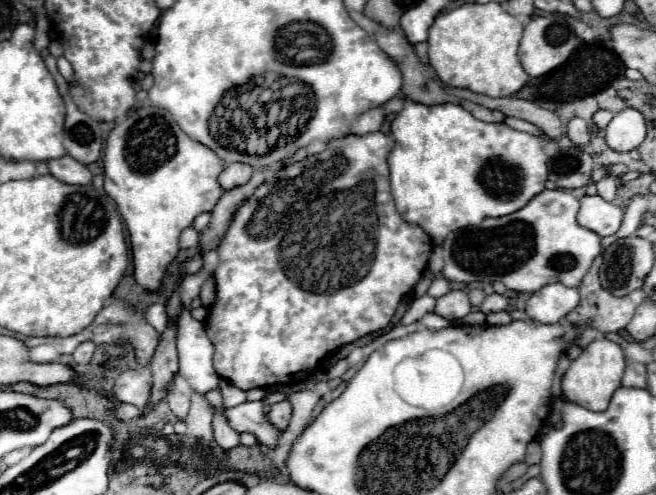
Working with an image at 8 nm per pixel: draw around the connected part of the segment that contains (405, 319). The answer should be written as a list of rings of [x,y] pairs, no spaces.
[[[420,296],[420,298],[416,298],[412,304],[410,304],[410,308],[406,310],[406,314],[402,316],[402,324],[412,324],[412,322],[416,322],[416,320],[420,320],[424,314],[428,314],[428,312],[432,312],[434,310],[434,304],[436,304],[436,300],[432,298],[432,296]]]

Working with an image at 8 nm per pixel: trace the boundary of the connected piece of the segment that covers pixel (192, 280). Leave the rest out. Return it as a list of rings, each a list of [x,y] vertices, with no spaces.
[[[202,274],[184,276],[184,280],[182,280],[182,284],[180,284],[180,290],[182,290],[180,296],[182,296],[182,304],[184,304],[186,308],[190,308],[192,300],[198,296],[202,282],[204,282],[204,276],[202,276]]]

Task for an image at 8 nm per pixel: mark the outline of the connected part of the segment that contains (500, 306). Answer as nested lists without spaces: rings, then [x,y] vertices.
[[[488,294],[484,298],[484,302],[480,304],[480,310],[484,314],[490,314],[490,312],[500,312],[500,310],[506,310],[508,308],[508,298],[506,296],[500,296],[500,294]]]

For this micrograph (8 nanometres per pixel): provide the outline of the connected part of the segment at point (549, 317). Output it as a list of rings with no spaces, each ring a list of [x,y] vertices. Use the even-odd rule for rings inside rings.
[[[560,282],[546,284],[538,292],[530,294],[526,302],[526,314],[540,324],[556,324],[578,306],[578,300],[580,294],[576,288],[564,286]]]

